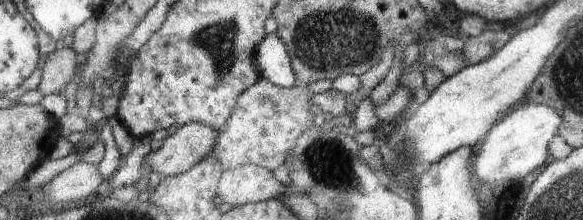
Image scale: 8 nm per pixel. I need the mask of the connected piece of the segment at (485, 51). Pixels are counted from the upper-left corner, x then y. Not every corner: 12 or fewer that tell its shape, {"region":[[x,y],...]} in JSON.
{"region":[[486,30],[466,38],[469,65],[496,55],[513,37],[506,30]]}

